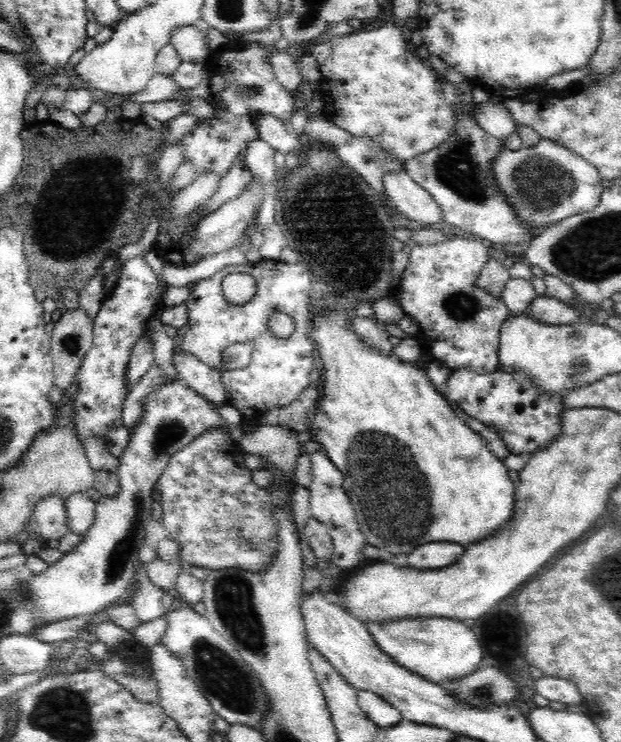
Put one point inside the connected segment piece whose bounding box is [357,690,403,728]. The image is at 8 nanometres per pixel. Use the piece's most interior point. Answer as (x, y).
(383, 714)

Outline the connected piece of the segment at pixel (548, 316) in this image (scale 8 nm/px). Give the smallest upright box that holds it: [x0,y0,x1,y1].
[527,296,580,326]

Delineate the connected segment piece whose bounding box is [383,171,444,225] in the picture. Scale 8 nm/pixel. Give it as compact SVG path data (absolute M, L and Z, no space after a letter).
M406 171L387 173L383 182L389 200L409 219L425 225L444 221L440 205L422 186L414 183Z

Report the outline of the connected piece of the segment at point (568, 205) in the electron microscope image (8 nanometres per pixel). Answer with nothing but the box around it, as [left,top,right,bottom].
[493,139,603,234]

